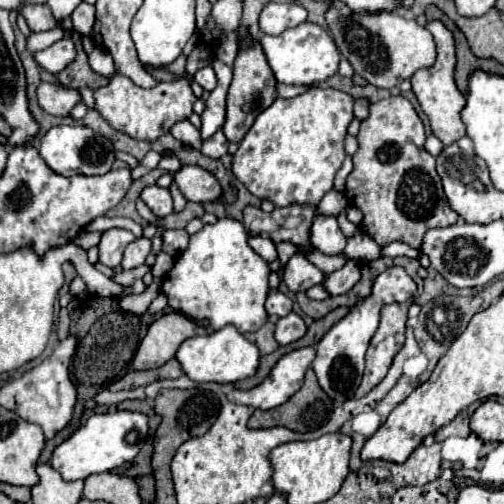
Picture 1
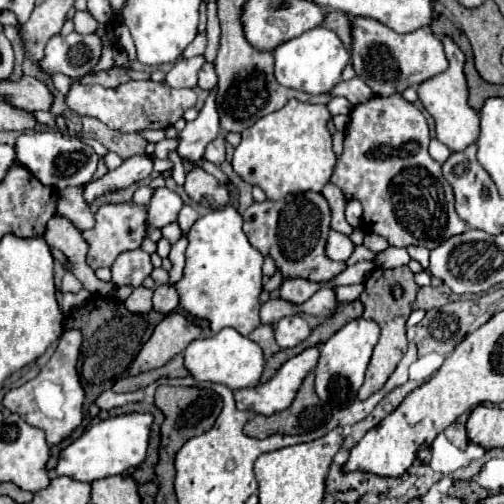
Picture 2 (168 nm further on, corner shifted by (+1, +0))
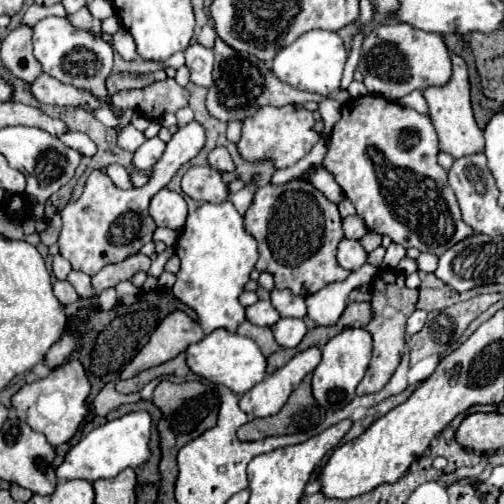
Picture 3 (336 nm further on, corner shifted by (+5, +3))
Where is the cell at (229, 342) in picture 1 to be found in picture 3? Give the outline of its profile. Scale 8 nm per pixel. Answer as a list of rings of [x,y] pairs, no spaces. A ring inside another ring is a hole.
[[[215,330],[209,336],[205,336],[203,340],[191,344],[187,348],[187,364],[189,368],[215,384],[223,384],[227,388],[231,388],[235,394],[245,394],[247,390],[251,390],[255,384],[259,384],[265,378],[265,356],[261,354],[261,350],[257,348],[257,344],[245,336],[233,334],[229,330]]]

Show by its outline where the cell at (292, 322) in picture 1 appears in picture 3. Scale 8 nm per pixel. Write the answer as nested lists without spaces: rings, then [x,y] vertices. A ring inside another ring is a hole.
[[[279,318],[279,322],[273,326],[273,334],[279,346],[293,348],[297,346],[307,332],[307,326],[301,318]]]

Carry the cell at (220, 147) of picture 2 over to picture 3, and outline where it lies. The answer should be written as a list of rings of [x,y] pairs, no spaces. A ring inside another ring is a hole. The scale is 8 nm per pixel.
[[[215,148],[215,150],[211,150],[209,152],[209,166],[211,168],[215,168],[215,170],[227,170],[227,172],[233,172],[235,170],[235,166],[233,166],[233,162],[231,162],[231,156],[229,156],[229,152],[227,152],[227,148]]]

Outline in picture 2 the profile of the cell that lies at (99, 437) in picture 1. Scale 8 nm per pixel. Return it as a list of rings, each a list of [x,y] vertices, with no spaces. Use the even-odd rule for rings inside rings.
[[[129,413],[111,417],[87,429],[79,439],[75,439],[69,447],[65,447],[59,455],[57,475],[67,475],[75,481],[93,483],[103,477],[121,475],[137,469],[145,461],[147,445],[149,445],[149,431],[153,425],[151,413]]]

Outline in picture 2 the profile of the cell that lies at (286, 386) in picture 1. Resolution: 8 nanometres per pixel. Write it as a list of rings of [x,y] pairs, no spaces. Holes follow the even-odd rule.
[[[317,347],[305,349],[297,357],[289,359],[275,377],[271,377],[267,383],[257,385],[253,389],[239,389],[235,391],[235,401],[239,411],[253,411],[259,415],[273,415],[277,411],[283,411],[291,405],[295,399],[295,393],[299,391],[303,379],[309,371],[315,369],[319,361]]]

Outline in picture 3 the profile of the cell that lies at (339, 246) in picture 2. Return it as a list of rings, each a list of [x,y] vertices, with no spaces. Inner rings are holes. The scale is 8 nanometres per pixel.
[[[343,238],[337,244],[337,262],[347,268],[347,270],[357,270],[359,266],[363,266],[367,260],[367,252],[361,248],[361,244],[357,240],[349,240]]]

